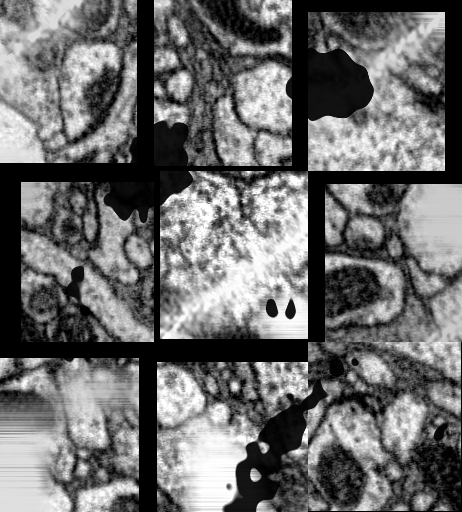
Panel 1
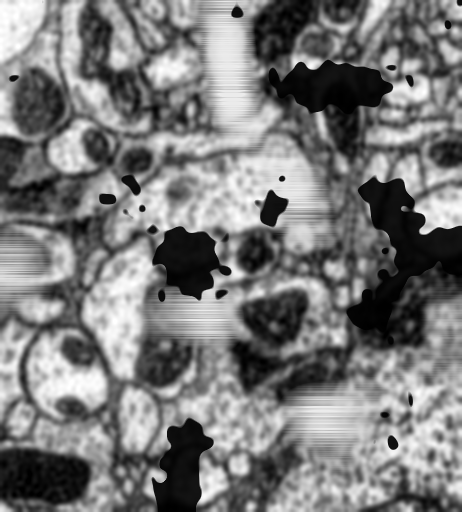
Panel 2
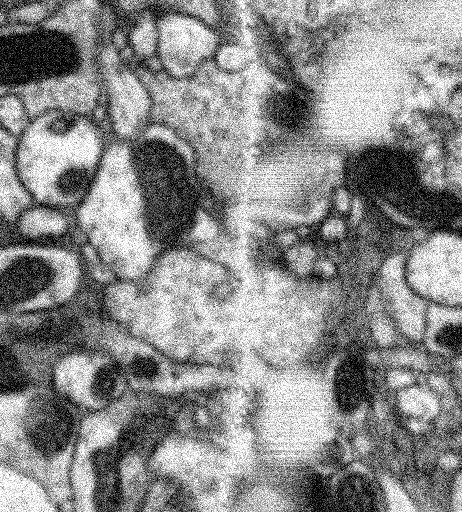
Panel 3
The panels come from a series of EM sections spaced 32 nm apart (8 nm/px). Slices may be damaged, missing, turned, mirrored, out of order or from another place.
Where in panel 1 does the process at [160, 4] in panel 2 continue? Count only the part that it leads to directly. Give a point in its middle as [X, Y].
[314, 504]

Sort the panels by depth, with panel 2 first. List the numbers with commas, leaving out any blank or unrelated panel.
2, 3, 1

